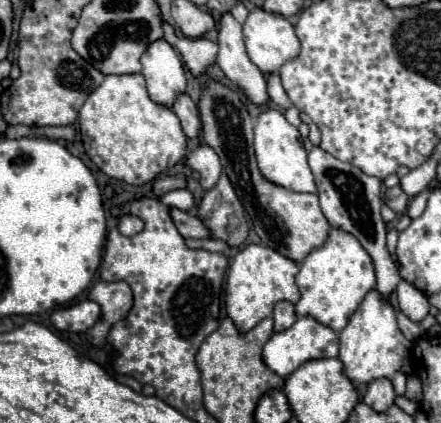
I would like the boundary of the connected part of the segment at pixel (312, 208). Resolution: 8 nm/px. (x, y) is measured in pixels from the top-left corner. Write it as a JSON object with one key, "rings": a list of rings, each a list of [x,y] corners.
{"rings":[[[208,81],[208,85],[202,87],[200,115],[202,115],[204,141],[220,157],[220,163],[232,187],[236,189],[244,209],[252,217],[256,235],[262,239],[262,243],[266,243],[268,247],[274,247],[274,251],[286,255],[288,259],[294,259],[296,263],[302,263],[302,259],[312,249],[318,249],[322,247],[322,243],[326,243],[328,233],[330,233],[330,223],[320,211],[318,195],[294,193],[284,187],[272,185],[262,177],[262,173],[256,167],[254,145],[252,145],[254,125],[236,91],[232,91],[230,87],[218,85],[216,81]]]}

